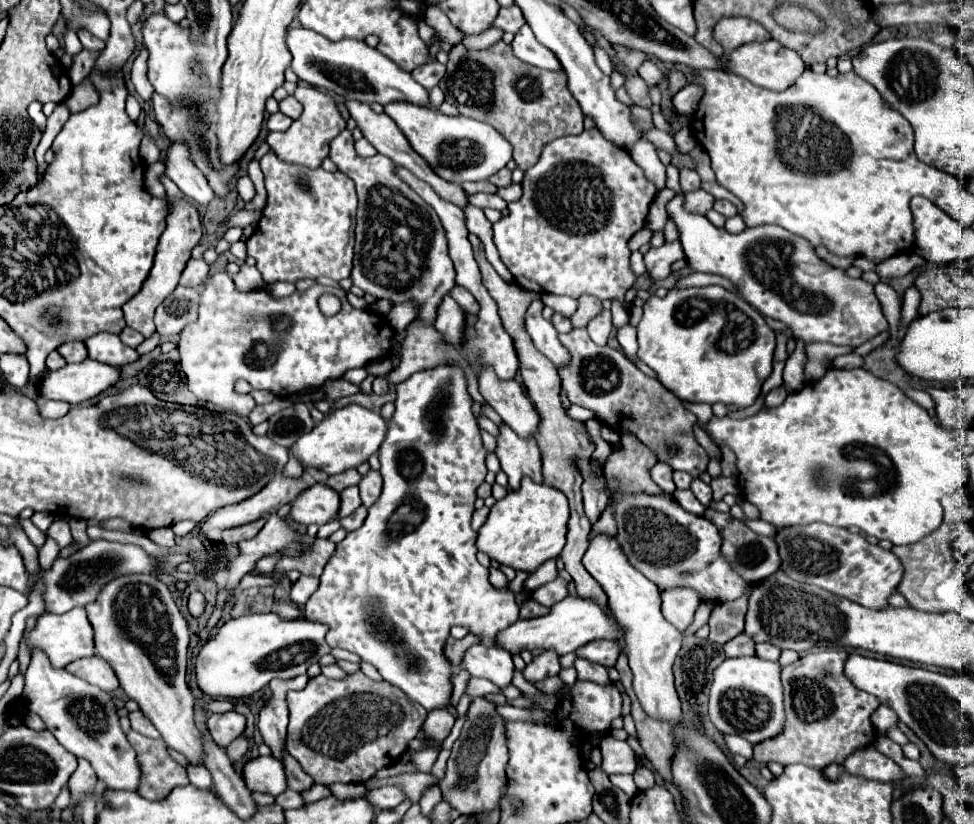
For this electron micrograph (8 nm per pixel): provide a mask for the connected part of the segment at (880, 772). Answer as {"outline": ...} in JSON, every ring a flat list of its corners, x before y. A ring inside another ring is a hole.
{"outline":[[874,746,862,748,860,752,854,752,854,756,848,756,844,768,854,776,880,782,896,782,904,776,904,770,894,760,878,752]]}

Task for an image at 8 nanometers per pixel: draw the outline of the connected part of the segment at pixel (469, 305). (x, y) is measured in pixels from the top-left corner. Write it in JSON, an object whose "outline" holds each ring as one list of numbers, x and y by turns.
{"outline":[[454,286,454,288,452,288,452,296,454,296,454,300,460,304,460,308,462,308,462,310,466,310,466,312,476,314,476,308,480,308,480,304,476,304,476,300,474,300,472,292,468,292,466,288]]}

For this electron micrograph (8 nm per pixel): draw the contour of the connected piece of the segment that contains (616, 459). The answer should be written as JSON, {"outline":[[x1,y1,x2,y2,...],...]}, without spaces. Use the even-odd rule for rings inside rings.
{"outline":[[632,432,622,434,622,450,616,450,608,456,604,464,604,472,622,492,646,492,646,494,660,494,662,490,656,488,648,470,656,464,656,454,650,448,644,448]]}

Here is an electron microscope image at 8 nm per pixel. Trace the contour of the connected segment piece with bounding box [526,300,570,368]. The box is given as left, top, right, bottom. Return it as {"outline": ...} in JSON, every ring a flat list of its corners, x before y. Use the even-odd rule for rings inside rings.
{"outline":[[534,300,526,312,526,330,534,340,534,346,554,364,554,366,568,366,570,352,558,340,558,332,550,320,542,318,542,300]]}

